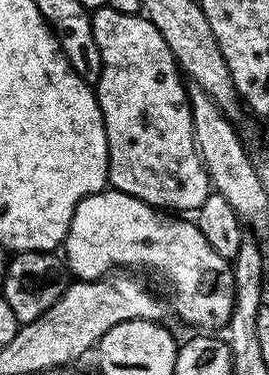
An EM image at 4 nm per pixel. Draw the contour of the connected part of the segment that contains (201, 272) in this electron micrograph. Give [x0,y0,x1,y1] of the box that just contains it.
[65,187,229,316]

